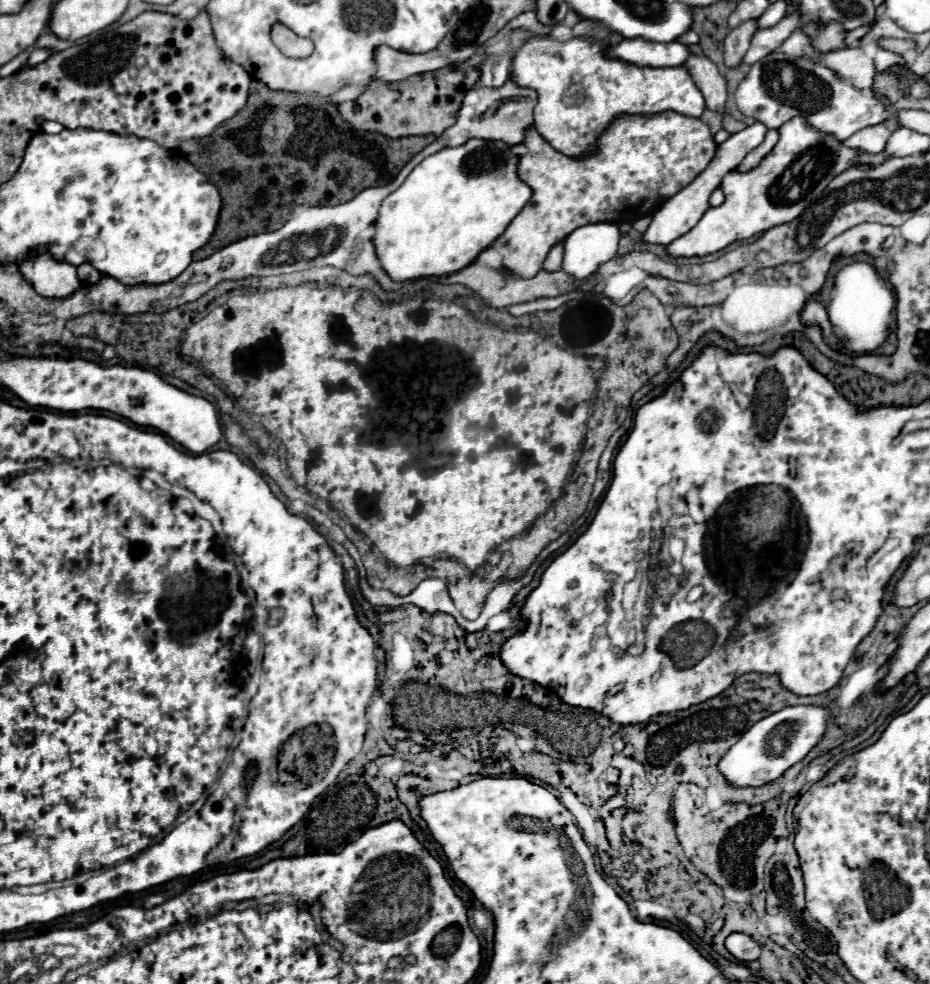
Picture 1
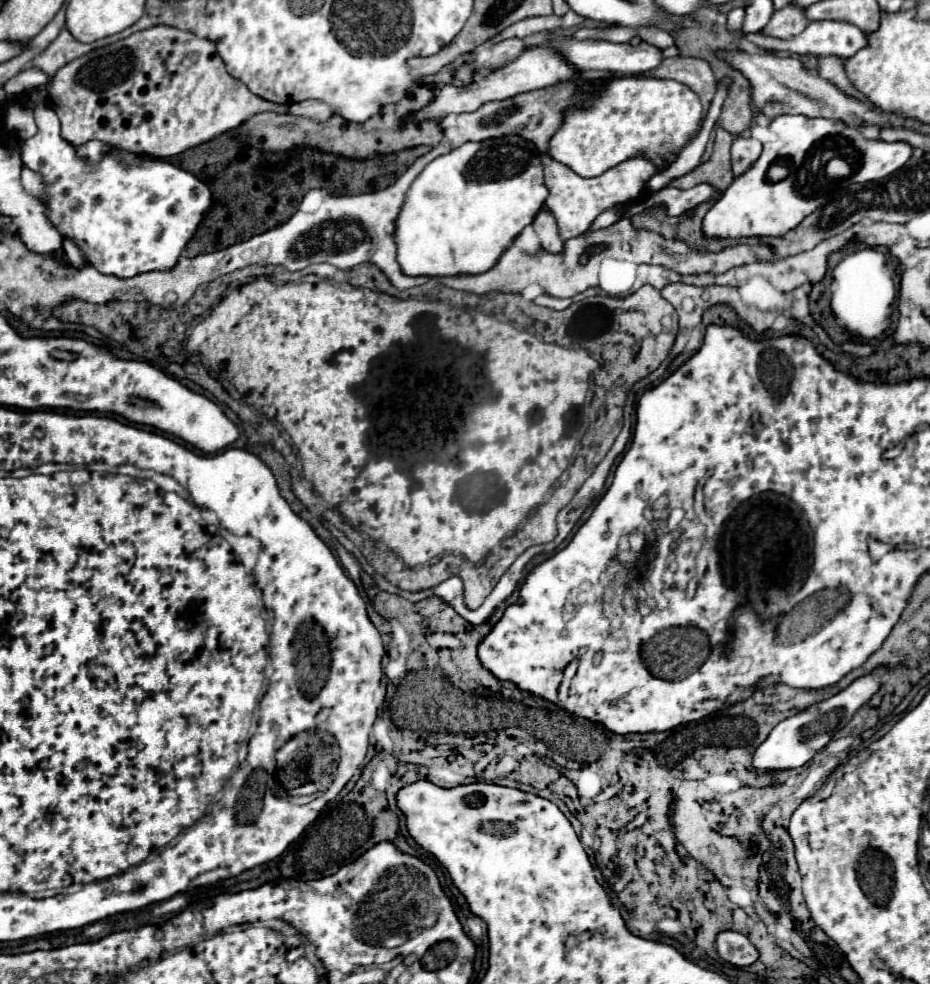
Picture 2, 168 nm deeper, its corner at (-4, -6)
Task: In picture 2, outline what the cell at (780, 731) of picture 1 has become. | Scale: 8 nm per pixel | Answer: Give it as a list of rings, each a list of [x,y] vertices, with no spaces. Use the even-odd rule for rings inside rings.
[[[876,669],[874,673],[856,679],[848,689],[840,691],[838,695],[812,705],[812,709],[800,711],[798,715],[792,715],[792,717],[780,721],[770,731],[766,741],[760,743],[758,749],[754,751],[754,757],[752,757],[754,771],[758,775],[764,775],[768,771],[786,771],[786,769],[804,767],[820,749],[826,747],[830,737],[834,737],[834,733],[838,733],[852,719],[852,715],[878,691],[884,673],[886,673],[886,669]]]

